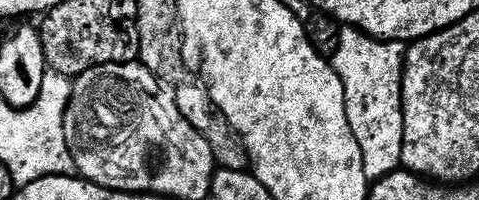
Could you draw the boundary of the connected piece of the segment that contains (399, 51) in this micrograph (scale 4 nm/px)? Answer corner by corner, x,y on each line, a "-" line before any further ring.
342,26
339,49
331,56
333,68
343,81
347,101
347,121
359,149
363,152
363,173
371,181
387,177
401,167
403,157
403,109
401,82
405,76
406,44
401,41
374,39
373,36

